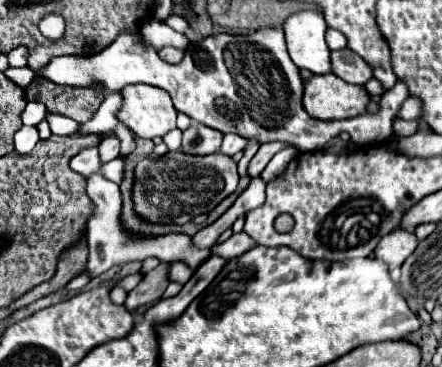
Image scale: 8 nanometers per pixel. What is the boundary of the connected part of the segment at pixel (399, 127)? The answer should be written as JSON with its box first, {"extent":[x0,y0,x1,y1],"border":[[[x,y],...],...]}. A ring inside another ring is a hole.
{"extent":[392,118,418,136],"border":[[[394,118],[392,128],[394,128],[394,134],[398,134],[398,136],[410,136],[418,130],[416,122],[408,122],[408,120],[402,120],[402,118]]]}

